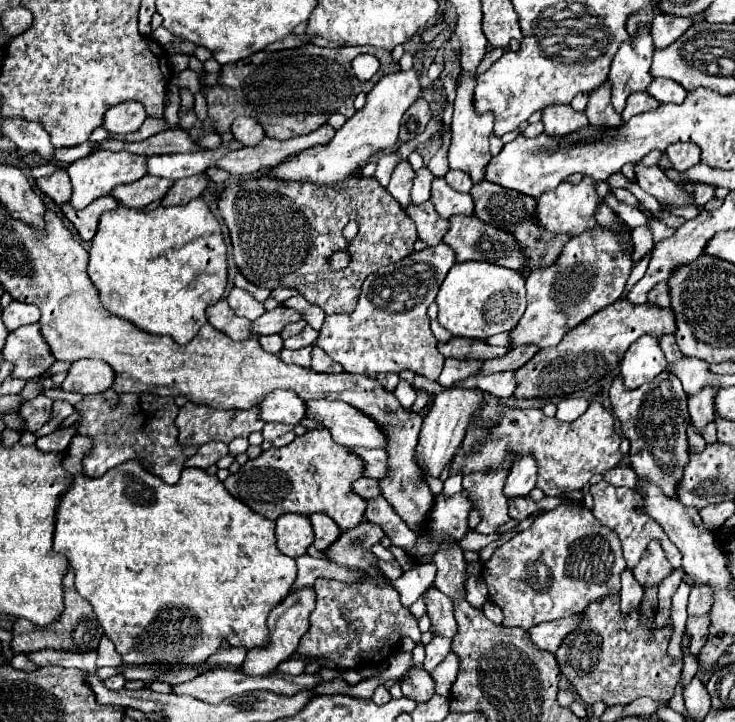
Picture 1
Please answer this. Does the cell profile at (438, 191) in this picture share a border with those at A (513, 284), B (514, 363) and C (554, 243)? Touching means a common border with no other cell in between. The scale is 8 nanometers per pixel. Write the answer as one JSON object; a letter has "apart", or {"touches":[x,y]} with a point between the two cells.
{"A":"apart","B":"apart","C":{"touches":[473,202]}}

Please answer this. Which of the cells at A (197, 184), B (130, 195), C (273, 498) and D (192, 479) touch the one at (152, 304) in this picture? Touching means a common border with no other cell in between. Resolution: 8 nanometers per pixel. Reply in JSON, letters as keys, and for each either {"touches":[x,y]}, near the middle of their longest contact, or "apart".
{"A":{"touches":[181,204]},"B":{"touches":[130,207]},"C":"apart","D":"apart"}

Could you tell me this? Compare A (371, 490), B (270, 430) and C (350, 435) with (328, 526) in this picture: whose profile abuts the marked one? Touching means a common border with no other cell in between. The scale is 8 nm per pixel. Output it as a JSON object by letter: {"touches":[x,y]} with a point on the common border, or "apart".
{"A":"apart","B":"apart","C":"apart"}

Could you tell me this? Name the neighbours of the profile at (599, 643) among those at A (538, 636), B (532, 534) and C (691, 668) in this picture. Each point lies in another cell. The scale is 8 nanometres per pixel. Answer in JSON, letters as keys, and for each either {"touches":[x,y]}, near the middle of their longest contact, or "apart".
{"A":{"touches":[568,634]},"B":{"touches":[597,600]},"C":{"touches":[682,667]}}

